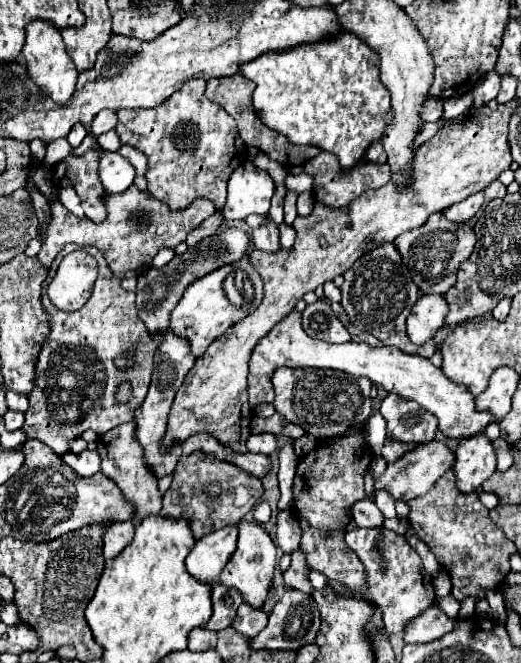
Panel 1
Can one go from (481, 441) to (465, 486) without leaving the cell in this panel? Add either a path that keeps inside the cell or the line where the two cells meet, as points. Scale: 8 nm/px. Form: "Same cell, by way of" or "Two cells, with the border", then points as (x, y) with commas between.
Same cell, by way of (471, 465), (466, 478)

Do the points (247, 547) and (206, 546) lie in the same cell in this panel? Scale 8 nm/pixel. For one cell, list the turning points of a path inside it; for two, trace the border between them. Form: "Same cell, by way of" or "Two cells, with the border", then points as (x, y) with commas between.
Two cells, with the border (219, 583), (221, 571), (223, 571), (237, 548), (238, 524)

